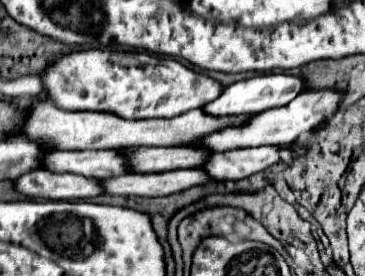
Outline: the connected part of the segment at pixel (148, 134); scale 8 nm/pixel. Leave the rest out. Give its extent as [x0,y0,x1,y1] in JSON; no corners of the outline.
[21,100,249,150]

